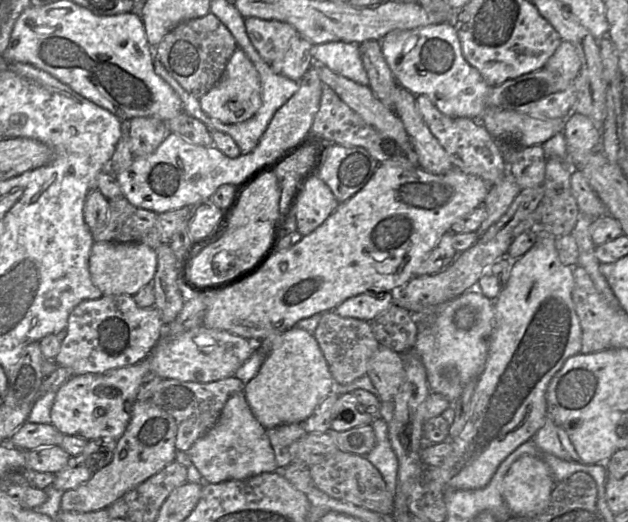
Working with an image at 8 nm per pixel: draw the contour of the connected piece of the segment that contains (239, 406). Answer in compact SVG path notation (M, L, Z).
M244 392L227 400L217 423L187 453L205 483L245 480L278 468L267 430L253 415Z

